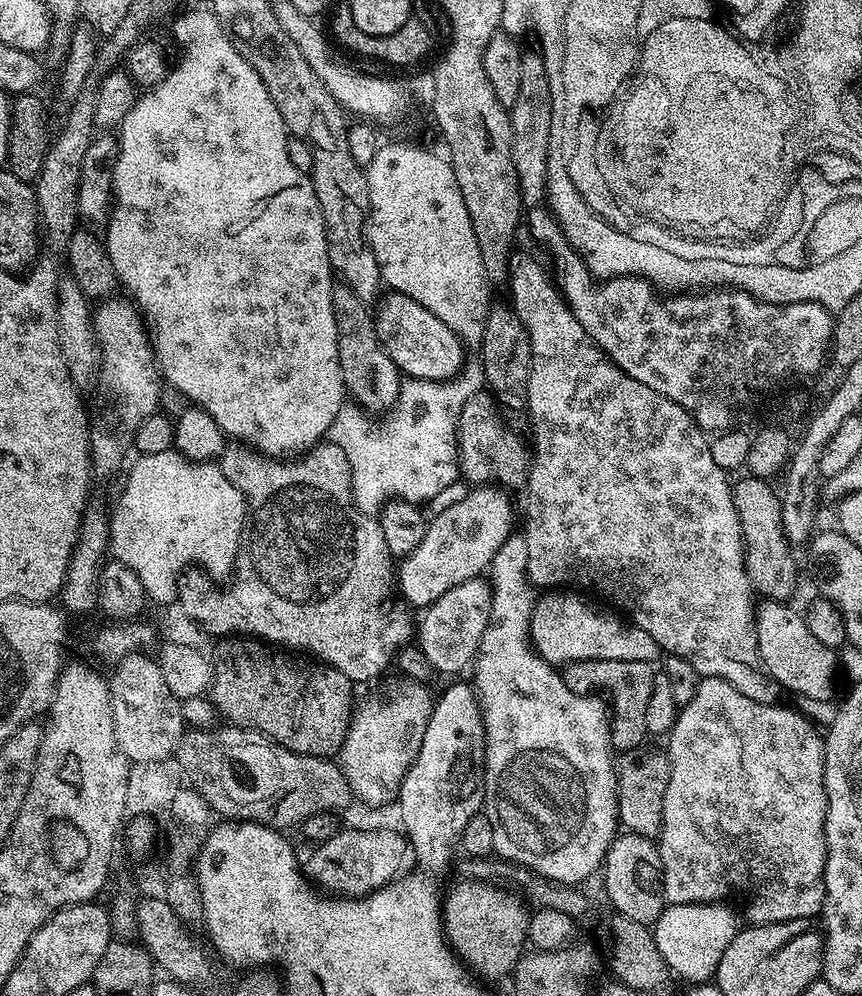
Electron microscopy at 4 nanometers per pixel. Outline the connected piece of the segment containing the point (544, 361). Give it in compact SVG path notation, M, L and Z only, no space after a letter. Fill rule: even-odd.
M528 256L522 257L521 260L513 259L510 264L511 284L510 307L526 326L532 347L526 413L528 412L529 418L532 419L530 444L534 449L534 455L526 485L528 521L522 529L528 555L528 579L540 590L556 590L568 585L580 590L596 587L598 595L605 596L609 600L607 601L609 605L617 604L612 606L619 609L621 613L627 614L633 624L642 626L642 630L646 630L646 634L654 638L654 642L660 649L667 655L680 656L688 660L690 666L694 666L694 670L700 673L701 677L722 678L754 702L777 703L782 695L780 684L764 671L760 663L756 637L758 604L757 601L752 601L754 589L748 577L748 571L744 569L744 535L740 529L738 510L734 510L733 481L729 473L724 472L722 466L717 466L714 457L710 455L710 440L705 429L699 428L695 418L682 406L678 406L678 402L658 394L658 390L650 390L650 386L642 386L638 378L627 376L597 344L592 343L586 330L582 330L578 318L574 318L574 314L568 309L568 303L560 295L559 287L550 279L549 273L548 276L544 273L544 268L538 261L531 260Z

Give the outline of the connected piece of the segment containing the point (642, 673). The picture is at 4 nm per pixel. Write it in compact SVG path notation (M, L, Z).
M573 660L572 663L563 665L562 675L570 690L583 696L598 691L608 692L607 699L614 713L610 720L612 747L617 753L634 750L645 743L644 739L649 735L646 730L646 705L650 702L654 678L658 675L657 669L652 664L621 660Z

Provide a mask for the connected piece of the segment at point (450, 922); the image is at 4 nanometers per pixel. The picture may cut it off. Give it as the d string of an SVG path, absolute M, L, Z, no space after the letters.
M464 880L449 892L447 889L442 900L444 934L453 951L475 973L481 977L507 977L515 969L528 944L530 908L519 895L516 897L514 893L499 888L504 886L488 880Z

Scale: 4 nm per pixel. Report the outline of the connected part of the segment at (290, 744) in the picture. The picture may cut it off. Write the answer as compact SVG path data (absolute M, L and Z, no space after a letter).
M224 638L217 644L220 645L216 648L210 695L213 706L228 719L225 721L229 725L253 728L286 750L294 750L298 754L332 758L339 753L347 741L348 724L354 711L354 684L346 678L346 674L315 659L281 650L259 638Z

